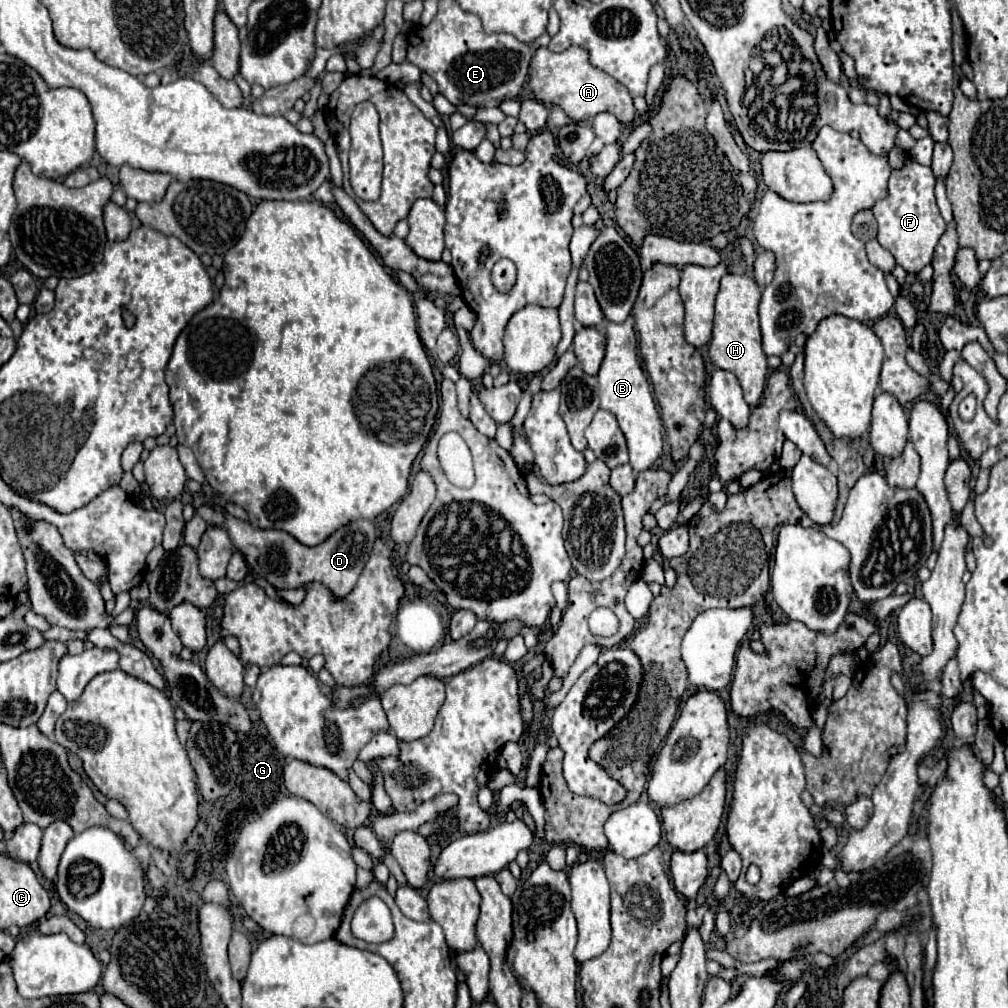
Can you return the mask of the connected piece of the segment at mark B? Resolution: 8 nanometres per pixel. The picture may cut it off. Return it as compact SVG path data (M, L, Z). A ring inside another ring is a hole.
M631 317L623 323L609 321L605 325L605 337L607 337L607 353L597 375L601 385L601 409L617 417L617 425L627 439L629 463L633 471L639 473L653 467L653 463L663 453L663 421L653 401L649 381L643 375L643 369L637 361L637 337L633 331Z

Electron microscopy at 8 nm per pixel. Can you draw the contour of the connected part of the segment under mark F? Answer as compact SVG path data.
M907 159L901 171L893 171L889 179L889 195L883 201L877 201L873 215L879 223L879 243L895 257L907 273L917 273L931 263L931 253L939 237L945 231L945 221L935 203L935 177L929 167L923 167Z

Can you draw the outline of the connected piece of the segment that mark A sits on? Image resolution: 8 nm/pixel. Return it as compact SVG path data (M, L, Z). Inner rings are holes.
M577 45L569 47L563 53L553 53L547 47L539 47L531 59L529 87L535 93L537 101L559 105L575 121L589 121L601 111L613 113L623 125L629 125L635 119L633 99L627 89L619 85L619 81L615 81L611 75L595 69L587 61L587 51L579 49Z

